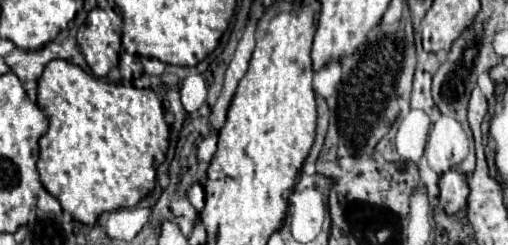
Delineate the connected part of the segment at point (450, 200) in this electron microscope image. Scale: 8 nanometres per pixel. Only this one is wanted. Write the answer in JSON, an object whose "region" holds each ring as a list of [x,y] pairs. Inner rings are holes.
{"region":[[[450,169],[440,177],[440,203],[448,215],[460,211],[466,205],[468,183],[464,173]]]}

